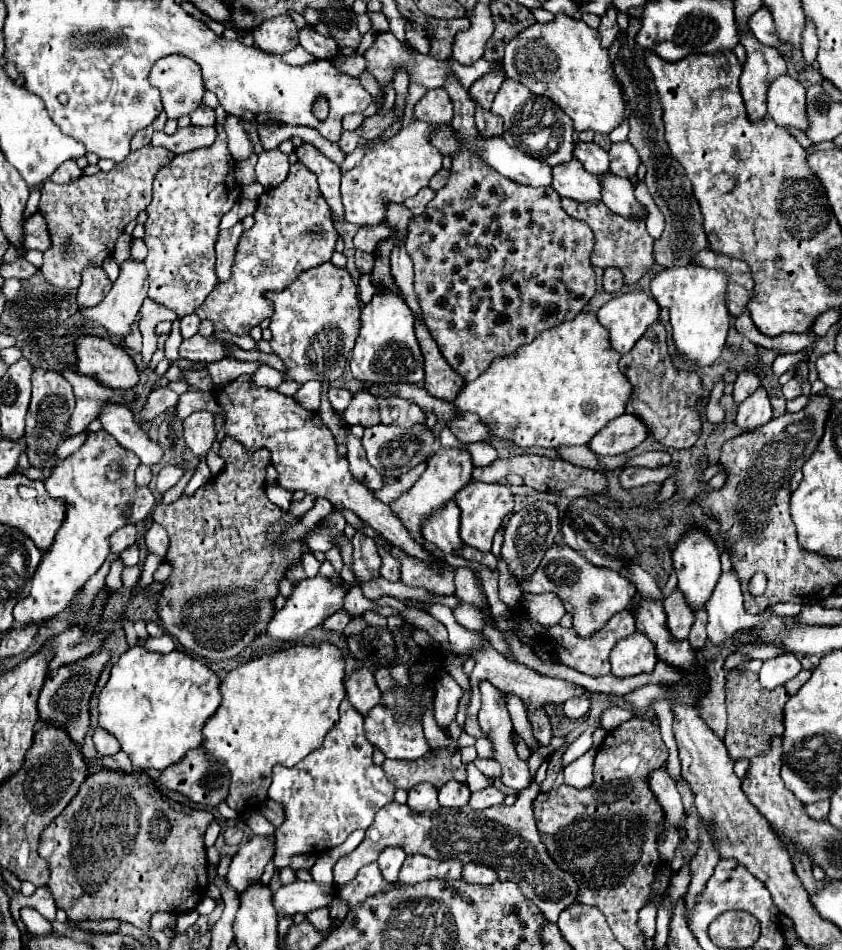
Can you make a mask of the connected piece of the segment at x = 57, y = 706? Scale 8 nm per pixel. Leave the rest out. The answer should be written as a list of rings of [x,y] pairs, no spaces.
[[[95,652],[87,658],[81,658],[69,666],[61,666],[57,672],[47,676],[41,694],[39,694],[39,718],[51,724],[63,726],[69,736],[81,746],[83,736],[89,728],[89,698],[93,692],[93,686],[99,678],[99,672],[103,670],[105,662],[111,658],[111,652]]]

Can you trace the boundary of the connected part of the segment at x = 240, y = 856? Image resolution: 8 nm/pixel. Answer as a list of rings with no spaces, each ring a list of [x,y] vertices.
[[[253,836],[239,852],[233,856],[229,870],[225,874],[225,882],[237,892],[243,894],[253,882],[257,882],[263,874],[265,864],[273,858],[275,852],[275,838]]]

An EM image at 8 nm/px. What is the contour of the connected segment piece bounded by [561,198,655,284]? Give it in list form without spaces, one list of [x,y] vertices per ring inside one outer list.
[[[561,198],[561,204],[563,204],[563,210],[567,214],[571,214],[573,218],[585,220],[589,224],[589,228],[593,230],[593,234],[595,234],[595,248],[593,248],[593,254],[591,254],[591,264],[593,266],[599,266],[599,268],[615,266],[615,268],[621,268],[621,270],[627,268],[627,272],[623,272],[625,284],[635,284],[649,272],[649,268],[653,266],[655,260],[653,260],[653,254],[651,254],[653,238],[649,236],[649,232],[645,228],[647,210],[639,218],[623,218],[619,214],[613,214],[605,204],[601,204],[597,200],[591,200],[589,204],[575,204],[575,200]]]

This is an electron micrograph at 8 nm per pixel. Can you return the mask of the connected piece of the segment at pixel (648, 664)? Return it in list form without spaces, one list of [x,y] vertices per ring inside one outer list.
[[[641,632],[619,640],[611,650],[611,674],[619,678],[651,672],[655,664],[655,644],[651,644],[651,640],[647,640],[647,636],[643,636]]]

